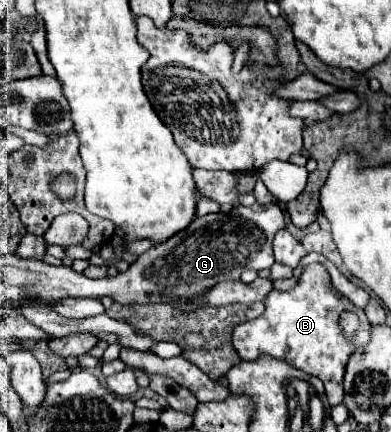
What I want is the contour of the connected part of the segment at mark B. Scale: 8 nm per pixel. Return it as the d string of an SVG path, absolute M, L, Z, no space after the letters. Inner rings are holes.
M321 264L307 266L293 290L271 290L265 298L265 312L253 320L247 320L245 324L239 324L233 332L233 348L241 360L255 360L259 352L287 360L291 366L323 380L331 406L343 402L343 376L349 356L355 352L355 348L365 346L367 342L369 320L363 308L353 306L345 296L335 296L329 274ZM341 312L355 312L359 316L361 326L353 338L345 338L339 330Z

